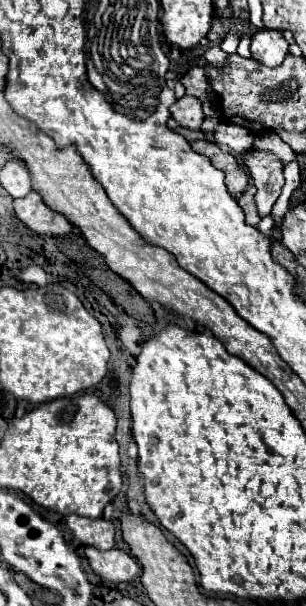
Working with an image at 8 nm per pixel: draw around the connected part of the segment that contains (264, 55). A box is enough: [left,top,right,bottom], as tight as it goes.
[250,29,288,67]

